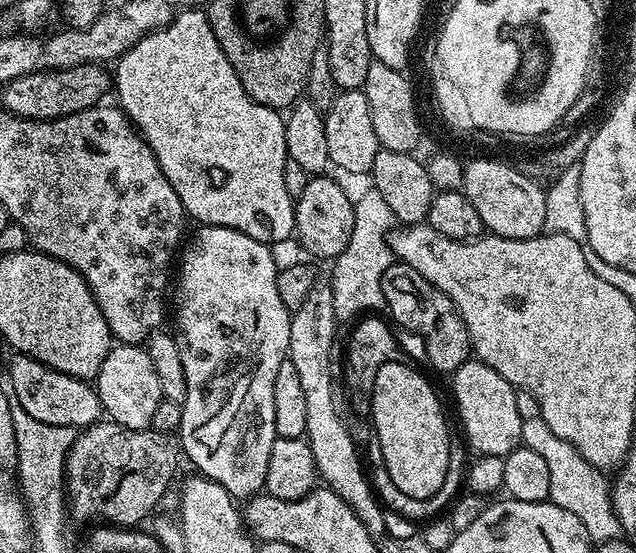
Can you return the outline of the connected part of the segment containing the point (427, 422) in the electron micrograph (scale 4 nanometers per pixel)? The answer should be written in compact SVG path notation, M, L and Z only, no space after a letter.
M407 362L387 363L378 369L372 390L370 422L375 439L382 445L382 457L390 481L406 497L430 499L442 489L448 476L448 423L440 408L440 399L420 371L407 367Z

